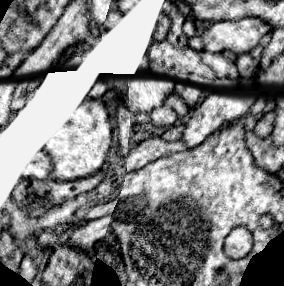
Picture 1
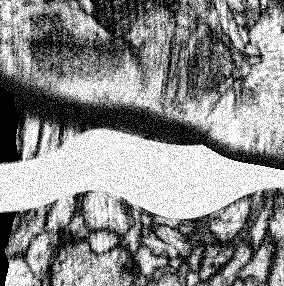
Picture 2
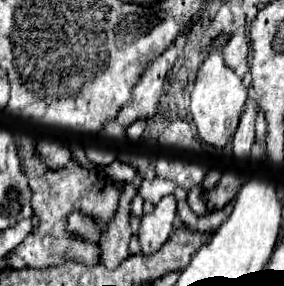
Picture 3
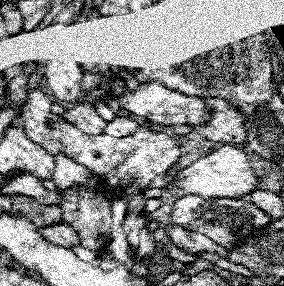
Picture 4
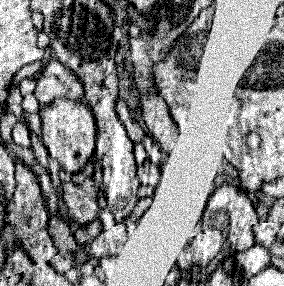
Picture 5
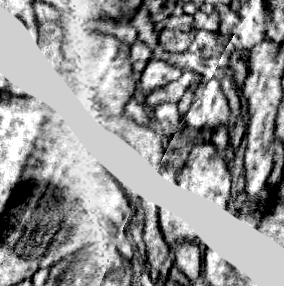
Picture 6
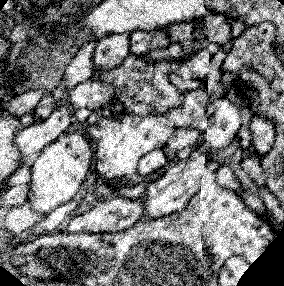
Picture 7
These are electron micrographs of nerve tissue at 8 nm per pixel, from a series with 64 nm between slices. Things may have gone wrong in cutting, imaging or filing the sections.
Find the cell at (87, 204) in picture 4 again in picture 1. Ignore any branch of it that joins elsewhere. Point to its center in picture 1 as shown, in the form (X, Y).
(168, 64)

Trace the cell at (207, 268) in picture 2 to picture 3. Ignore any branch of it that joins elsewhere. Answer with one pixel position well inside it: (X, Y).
(228, 186)

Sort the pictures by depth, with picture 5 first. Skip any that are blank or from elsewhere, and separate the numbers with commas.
5, 2, 6, 1, 3, 7, 4

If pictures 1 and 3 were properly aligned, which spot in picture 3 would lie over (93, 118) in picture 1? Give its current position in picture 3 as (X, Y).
(216, 137)

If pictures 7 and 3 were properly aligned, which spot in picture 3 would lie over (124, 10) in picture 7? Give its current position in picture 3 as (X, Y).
(263, 200)

